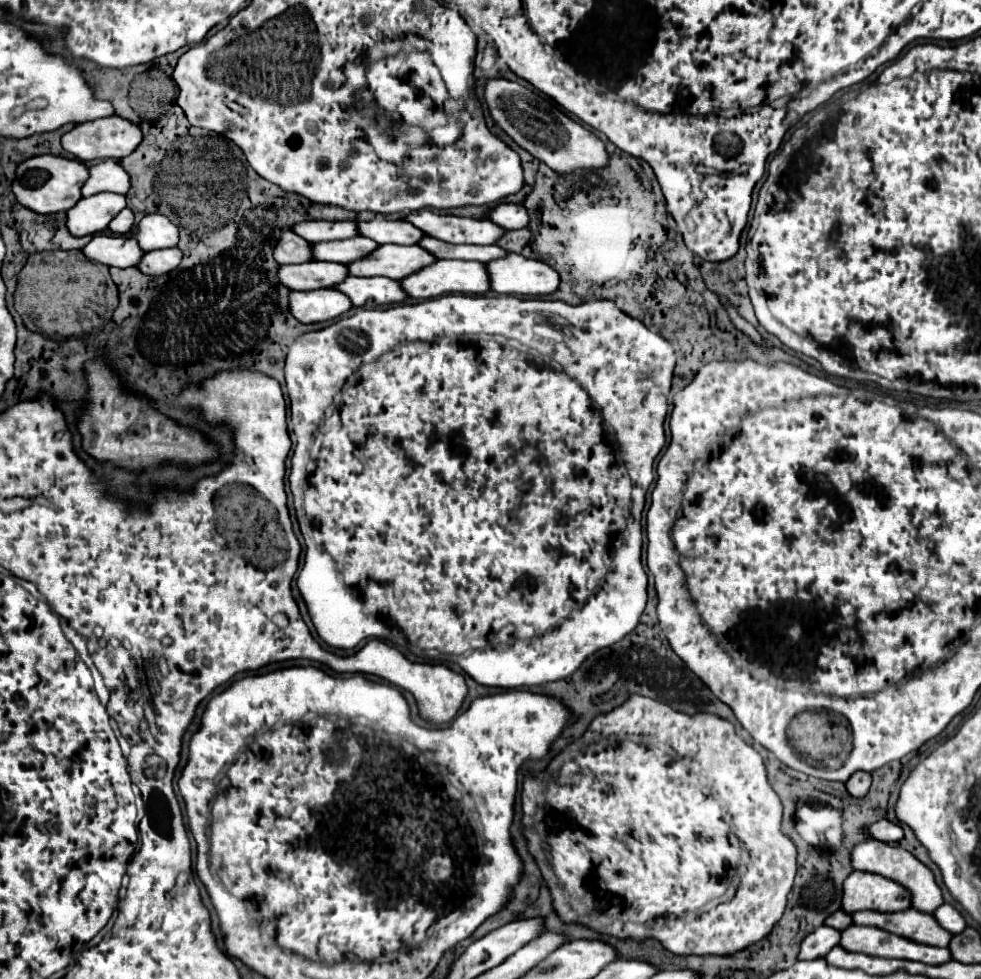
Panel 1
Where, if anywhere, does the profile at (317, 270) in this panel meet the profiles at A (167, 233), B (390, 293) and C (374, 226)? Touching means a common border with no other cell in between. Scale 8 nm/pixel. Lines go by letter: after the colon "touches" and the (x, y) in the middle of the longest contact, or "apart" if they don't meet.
A: apart
B: touches (339, 281)
C: apart

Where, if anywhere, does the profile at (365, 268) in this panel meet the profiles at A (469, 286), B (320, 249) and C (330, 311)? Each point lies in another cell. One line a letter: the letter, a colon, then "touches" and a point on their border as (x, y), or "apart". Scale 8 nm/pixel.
A: touches (418, 270)
B: touches (362, 256)
C: apart

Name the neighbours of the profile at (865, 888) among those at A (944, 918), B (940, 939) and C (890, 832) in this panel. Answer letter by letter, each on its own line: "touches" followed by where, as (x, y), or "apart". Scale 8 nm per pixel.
A: apart
B: touches (880, 912)
C: apart

